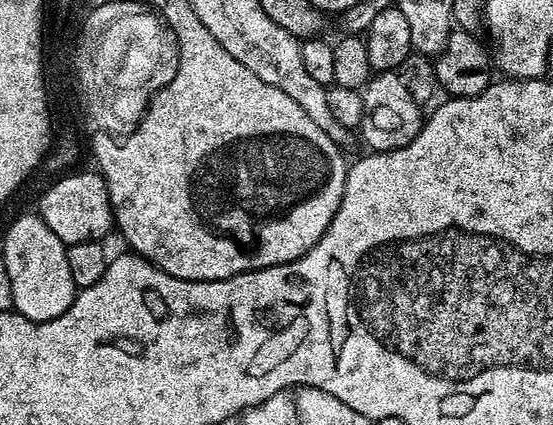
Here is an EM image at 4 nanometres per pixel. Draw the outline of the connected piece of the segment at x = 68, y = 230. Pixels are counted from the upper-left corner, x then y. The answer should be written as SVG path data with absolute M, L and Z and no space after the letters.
M96 170L76 172L73 176L64 176L54 181L40 200L38 215L66 246L87 240L103 241L104 235L114 228L112 203L104 185L104 177Z

